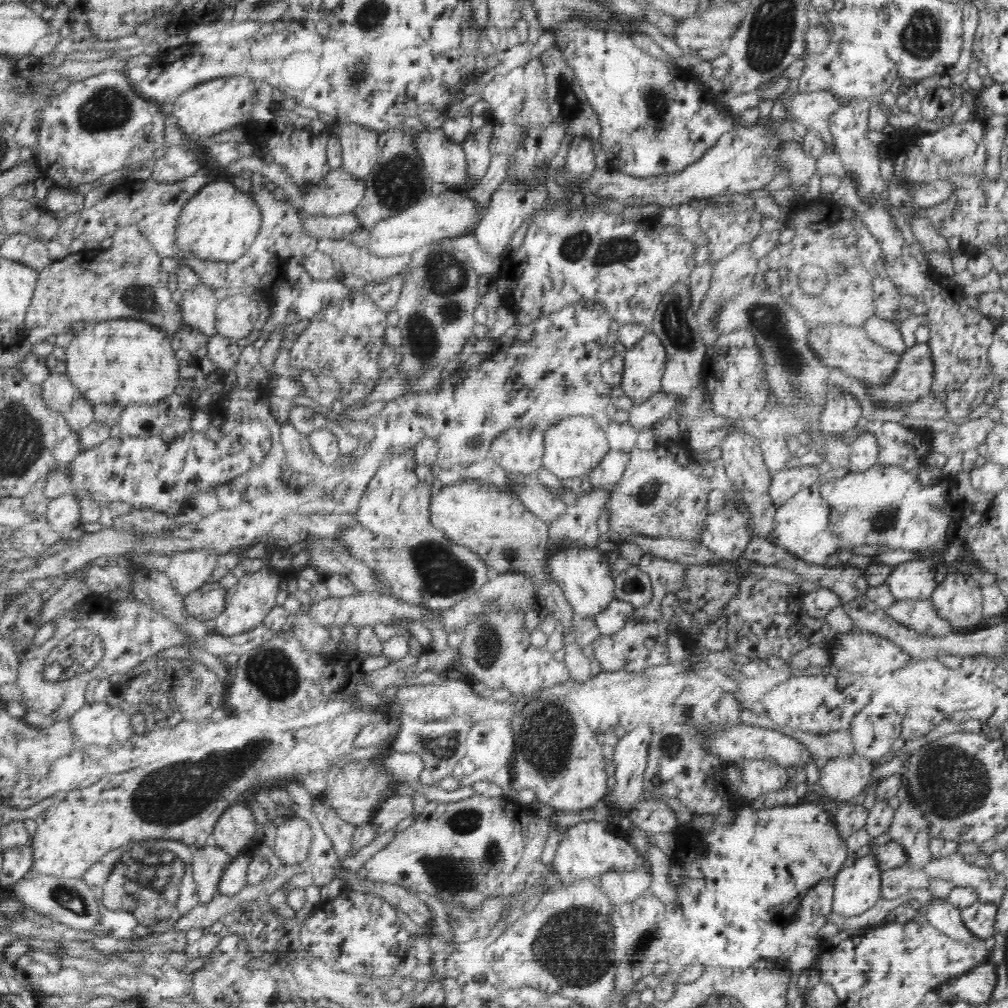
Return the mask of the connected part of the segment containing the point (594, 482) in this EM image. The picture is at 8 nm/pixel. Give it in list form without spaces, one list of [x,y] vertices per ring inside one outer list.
[[[610,449],[600,460],[600,464],[588,474],[584,485],[595,488],[604,487],[609,490],[612,482],[617,483],[622,479],[629,460],[629,453]]]

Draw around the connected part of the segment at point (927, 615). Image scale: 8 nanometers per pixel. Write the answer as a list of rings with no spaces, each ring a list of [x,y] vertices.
[[[930,598],[927,600],[895,601],[892,607],[883,611],[896,623],[920,633],[928,633],[933,637],[942,637],[953,633],[948,620],[943,620],[936,613]]]

